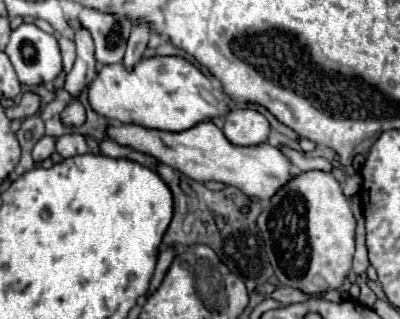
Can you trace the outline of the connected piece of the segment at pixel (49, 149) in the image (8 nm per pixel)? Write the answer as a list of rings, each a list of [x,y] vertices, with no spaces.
[[[43,136],[33,148],[33,160],[41,162],[41,160],[49,158],[53,152],[55,152],[55,138],[53,136]]]

